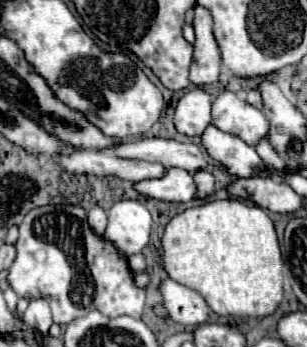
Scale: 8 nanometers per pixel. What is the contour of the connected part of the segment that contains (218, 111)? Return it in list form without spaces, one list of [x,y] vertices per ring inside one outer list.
[[[231,91],[221,93],[213,101],[213,125],[241,137],[251,147],[257,147],[257,143],[269,135],[267,117]]]

